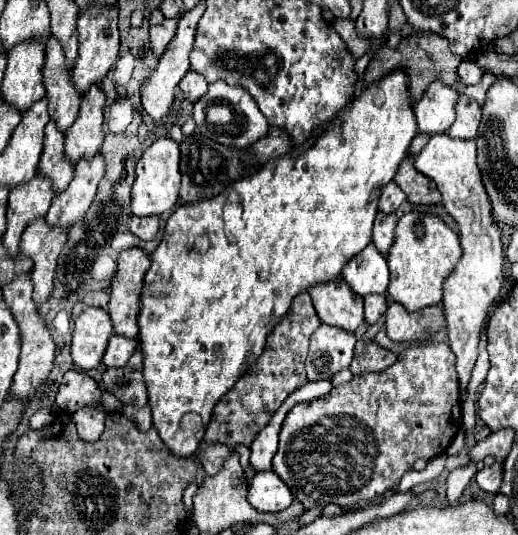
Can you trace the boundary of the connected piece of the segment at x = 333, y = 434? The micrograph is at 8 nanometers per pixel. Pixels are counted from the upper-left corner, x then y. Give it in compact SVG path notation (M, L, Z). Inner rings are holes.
M418 342L418 344L410 344L406 350L402 350L398 354L396 364L392 364L388 370L384 372L364 372L364 374L354 374L352 380L348 384L342 386L334 386L328 396L324 398L314 398L310 402L302 402L296 404L280 430L280 444L278 444L278 452L272 460L272 470L288 484L292 496L296 500L300 500L304 504L304 508L316 508L316 506L328 506L328 504L338 504L338 506L360 506L366 502L372 502L374 498L382 496L386 490L390 490L394 484L400 482L402 474L412 470L412 464L418 458L424 460L432 460L434 456L440 456L446 452L446 448L452 444L456 432L460 430L460 388L458 388L458 376L456 376L456 368L454 368L454 356L452 350L448 348L448 344L444 342Z

